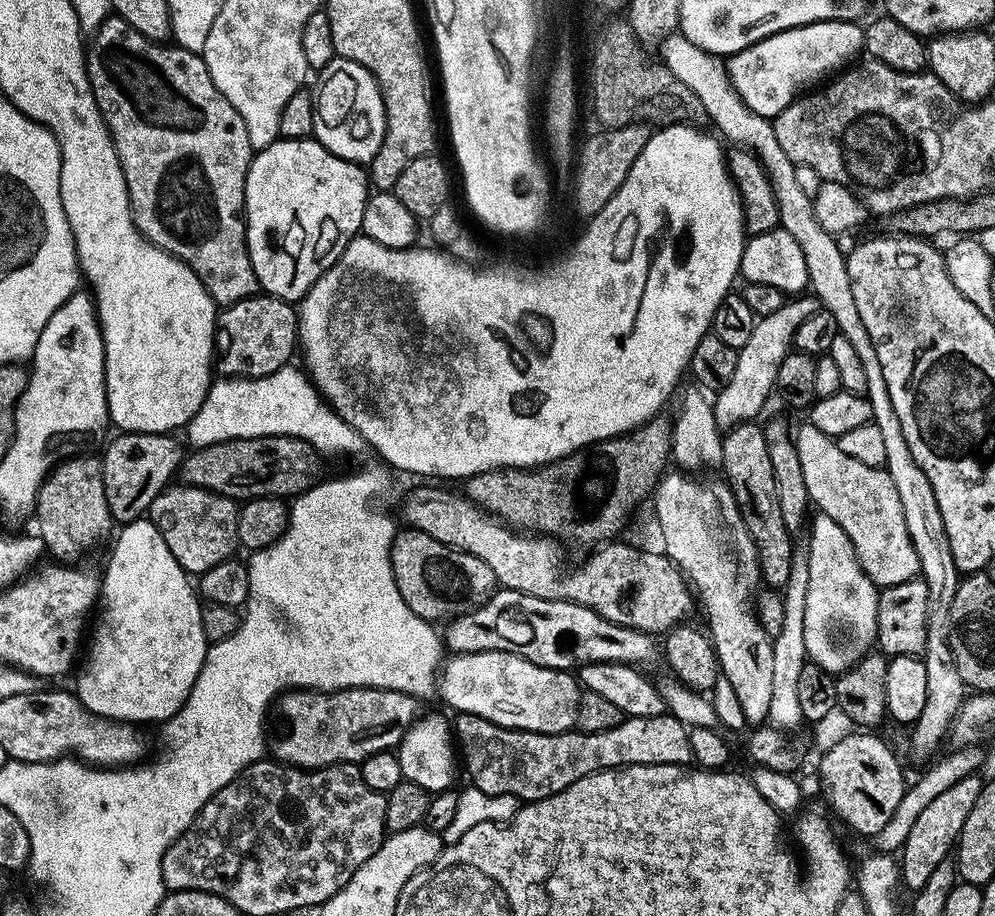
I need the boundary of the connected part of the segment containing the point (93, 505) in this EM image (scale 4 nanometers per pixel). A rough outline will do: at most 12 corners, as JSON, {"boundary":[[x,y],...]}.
{"boundary":[[101,457],[60,461],[36,495],[47,555],[113,535]]}

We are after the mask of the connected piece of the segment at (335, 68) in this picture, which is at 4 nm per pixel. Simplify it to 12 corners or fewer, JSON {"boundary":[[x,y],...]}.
{"boundary":[[332,59],[314,87],[314,136],[368,166],[383,144],[376,79]]}

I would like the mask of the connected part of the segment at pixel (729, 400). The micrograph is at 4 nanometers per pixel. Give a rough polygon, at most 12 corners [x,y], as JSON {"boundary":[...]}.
{"boundary":[[811,295],[759,317],[714,396],[720,430],[757,419],[774,396]]}

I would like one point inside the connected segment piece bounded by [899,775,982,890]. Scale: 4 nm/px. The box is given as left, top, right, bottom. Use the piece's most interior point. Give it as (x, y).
(932, 839)

